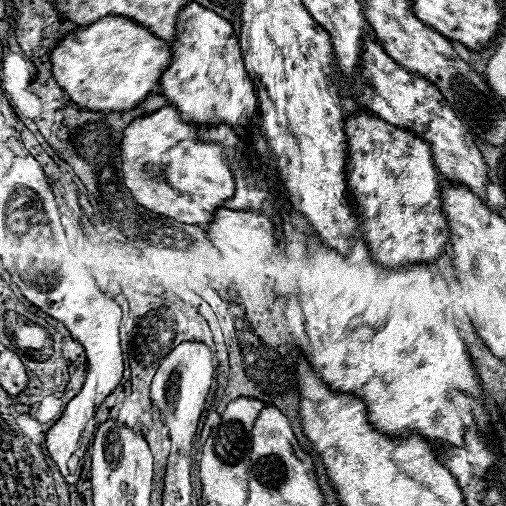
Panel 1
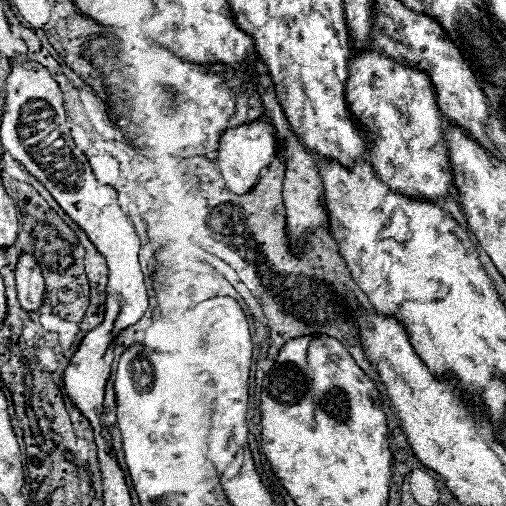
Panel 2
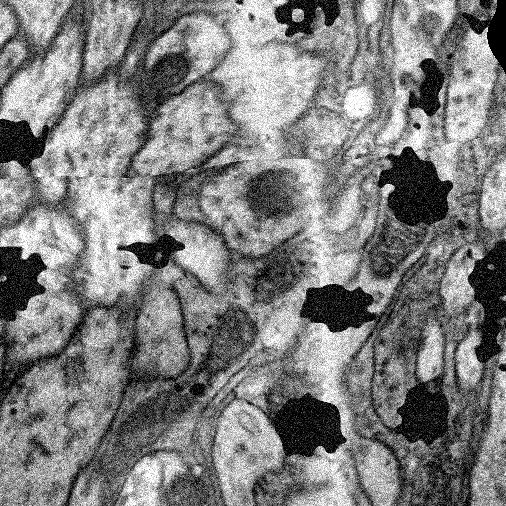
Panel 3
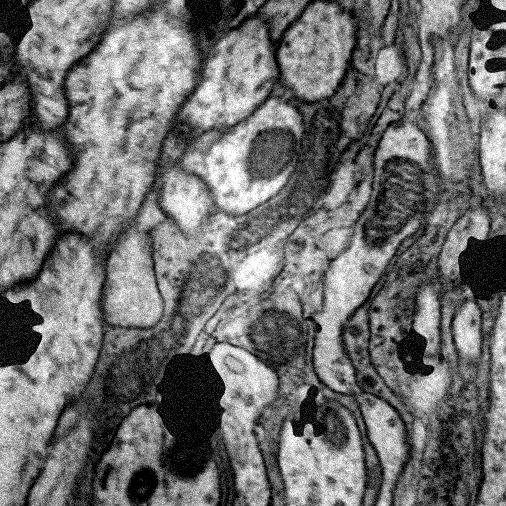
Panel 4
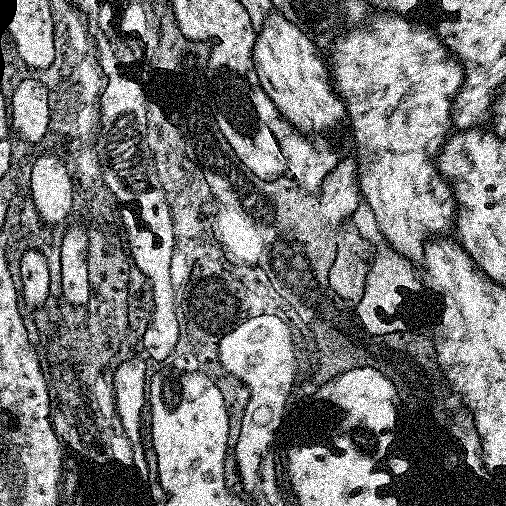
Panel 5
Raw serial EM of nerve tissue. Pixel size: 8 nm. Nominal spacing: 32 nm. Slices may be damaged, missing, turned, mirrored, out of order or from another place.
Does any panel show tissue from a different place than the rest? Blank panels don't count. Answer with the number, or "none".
none

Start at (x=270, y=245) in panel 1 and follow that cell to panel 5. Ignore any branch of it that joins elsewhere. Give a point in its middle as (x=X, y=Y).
(x=340, y=192)

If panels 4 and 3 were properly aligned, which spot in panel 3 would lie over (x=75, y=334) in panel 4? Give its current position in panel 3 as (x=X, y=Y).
(x=94, y=398)

